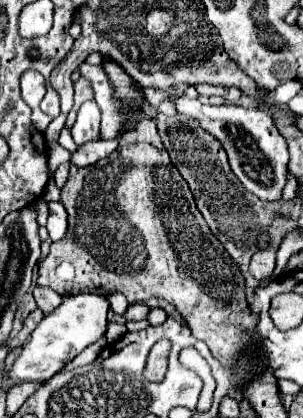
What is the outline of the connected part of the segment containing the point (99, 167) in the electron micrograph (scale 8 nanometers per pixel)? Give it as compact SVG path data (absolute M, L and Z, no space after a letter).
M104 57L102 67L112 85L112 97L132 109L136 121L118 137L118 149L108 157L88 167L70 167L68 181L60 195L68 211L68 231L64 239L50 245L50 253L38 265L36 283L40 287L50 287L62 297L78 293L122 293L128 303L148 301L152 297L166 299L186 319L188 327L192 327L190 331L194 337L204 341L226 369L232 369L242 357L244 347L250 345L250 333L256 331L256 317L250 313L244 295L244 277L196 209L188 183L172 165L162 145L156 119L150 115L140 87L116 61L110 61L110 57Z

